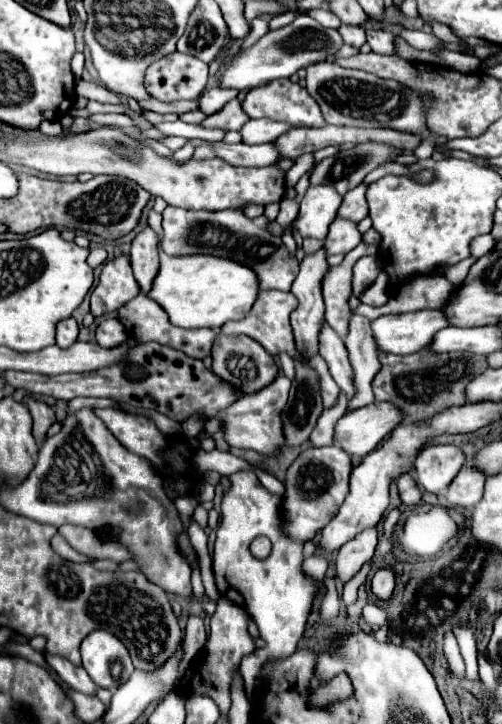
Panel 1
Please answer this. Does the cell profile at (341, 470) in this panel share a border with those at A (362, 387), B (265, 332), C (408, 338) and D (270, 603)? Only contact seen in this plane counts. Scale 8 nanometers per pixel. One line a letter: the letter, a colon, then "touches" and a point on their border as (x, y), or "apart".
A: apart
B: apart
C: apart
D: touches (282, 523)

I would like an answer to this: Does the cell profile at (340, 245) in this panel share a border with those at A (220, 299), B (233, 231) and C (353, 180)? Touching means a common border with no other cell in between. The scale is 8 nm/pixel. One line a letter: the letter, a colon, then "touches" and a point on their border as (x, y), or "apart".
A: apart
B: apart
C: apart

